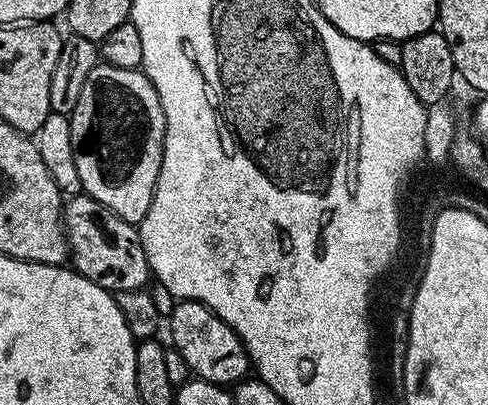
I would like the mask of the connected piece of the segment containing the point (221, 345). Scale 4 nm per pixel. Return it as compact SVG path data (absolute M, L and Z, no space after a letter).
M192 299L176 302L171 314L166 316L165 323L171 330L170 346L181 353L181 357L185 357L187 370L194 378L220 385L234 385L240 379L248 378L252 370L251 359L238 333L205 305L195 303Z

